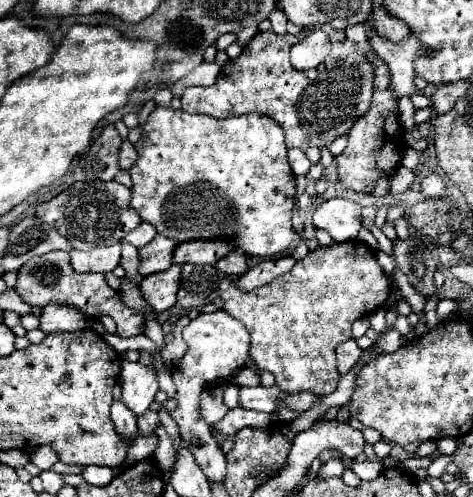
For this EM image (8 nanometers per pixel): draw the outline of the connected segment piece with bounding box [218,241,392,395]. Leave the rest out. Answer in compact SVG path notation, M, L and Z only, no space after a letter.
M346 241L332 243L328 247L316 247L308 257L300 259L290 273L276 277L268 285L256 287L252 291L240 291L236 279L224 277L218 291L224 301L224 311L246 325L250 333L250 359L258 371L270 371L276 375L276 387L282 391L312 391L314 395L328 395L336 391L342 377L336 367L336 345L352 337L350 325L358 317L366 317L386 303L392 285L390 277L376 261L374 249L362 241Z

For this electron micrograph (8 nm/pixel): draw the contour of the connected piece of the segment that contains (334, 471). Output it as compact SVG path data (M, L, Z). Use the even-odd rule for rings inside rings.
M338 457L330 459L328 463L324 463L324 465L320 467L320 475L322 475L324 479L328 479L328 477L340 477L342 471L344 471L344 463L342 463L342 459L338 459Z

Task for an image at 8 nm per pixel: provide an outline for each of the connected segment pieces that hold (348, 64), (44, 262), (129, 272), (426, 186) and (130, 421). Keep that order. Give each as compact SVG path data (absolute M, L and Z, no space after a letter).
M316 23L310 27L310 31L322 29L330 39L332 39L332 51L328 61L320 63L316 69L308 71L296 71L290 65L288 51L294 43L298 43L306 29L300 35L276 35L274 31L258 33L252 37L244 47L242 53L236 59L230 59L214 85L210 87L188 87L182 95L182 109L188 113L206 113L210 117L232 117L232 115L244 115L244 113L262 113L270 115L286 133L286 147L298 147L306 151L308 147L328 147L336 137L348 133L352 125L370 109L372 93L374 93L374 65L368 61L366 51L372 47L370 43L370 29L372 23L360 23L356 27L336 31L328 23Z
M52 251L48 255L30 259L18 269L18 281L16 281L16 293L26 301L30 307L46 307L50 303L68 305L78 311L82 311L88 319L100 319L102 315L108 315L116 321L118 335L120 337L134 337L144 333L144 315L138 309L130 309L118 291L114 291L106 279L104 273L76 273L70 265L70 255L64 251Z
M122 243L122 261L120 261L120 267L124 267L126 279L130 279L130 283L136 283L136 285L142 281L142 275L138 273L138 263L140 263L138 249L128 245L128 243Z
M428 173L428 175L420 181L420 193L422 193L426 199L446 197L446 181L444 181L438 173Z
M114 399L112 403L112 421L116 431L120 431L126 439L134 439L138 435L136 415L120 399Z

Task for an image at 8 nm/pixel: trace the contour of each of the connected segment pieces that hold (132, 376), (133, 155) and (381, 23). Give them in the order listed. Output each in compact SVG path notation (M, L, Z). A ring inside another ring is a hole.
M122 363L120 381L122 381L122 401L136 415L142 415L154 401L154 395L158 393L156 369L142 363Z
M126 139L120 147L120 169L130 169L132 163L138 159L138 153L136 153L136 147Z
M374 7L372 23L380 37L390 41L404 41L410 33L410 27L396 15L390 15L384 7Z

